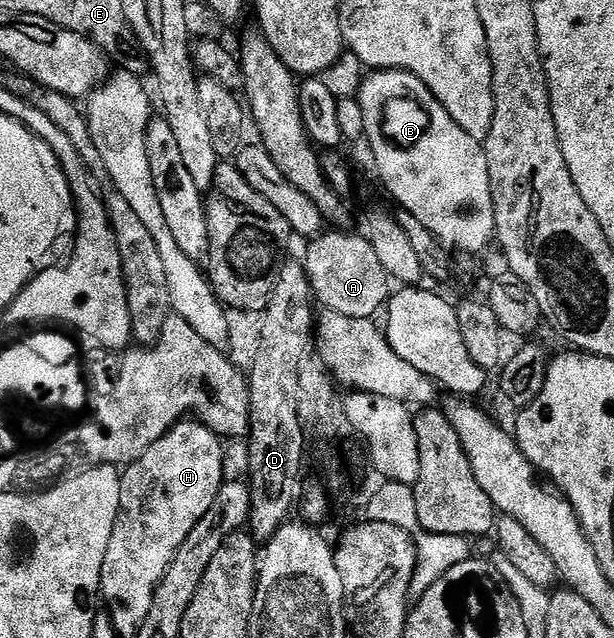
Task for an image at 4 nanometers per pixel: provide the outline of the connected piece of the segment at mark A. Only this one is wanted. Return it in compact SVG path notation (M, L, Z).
M321 232L319 237L313 237L307 242L308 250L302 256L302 264L308 274L309 287L312 290L312 296L317 302L319 300L324 304L323 308L329 313L346 315L354 319L375 318L376 312L385 308L386 302L390 296L390 278L388 272L382 267L374 247L360 236L359 232L352 233L328 233Z

